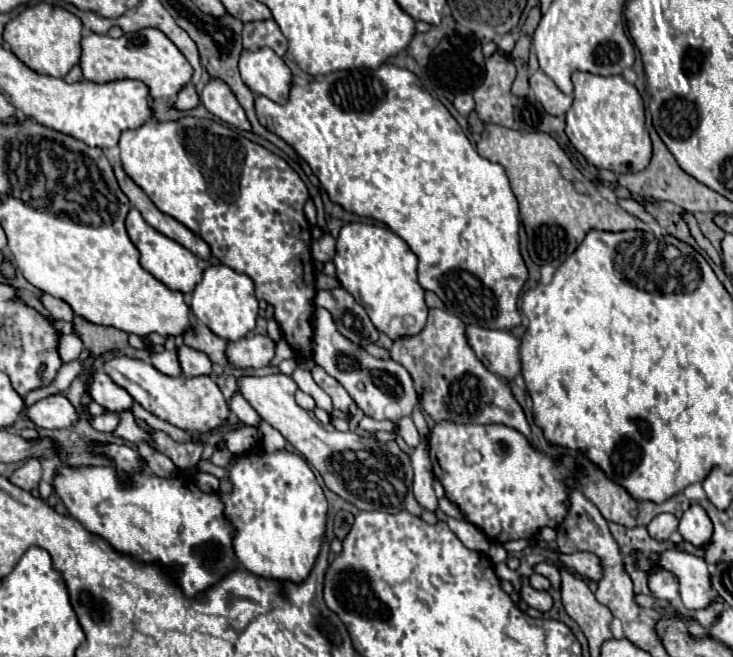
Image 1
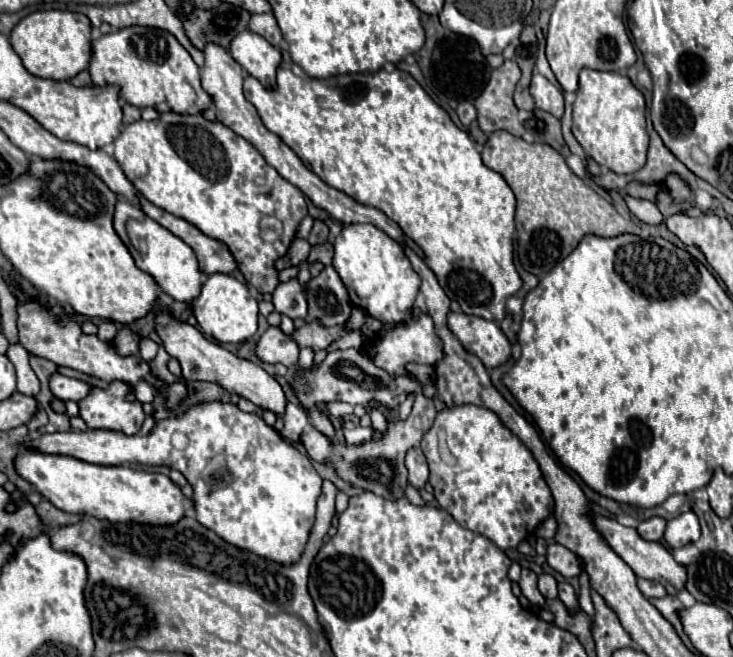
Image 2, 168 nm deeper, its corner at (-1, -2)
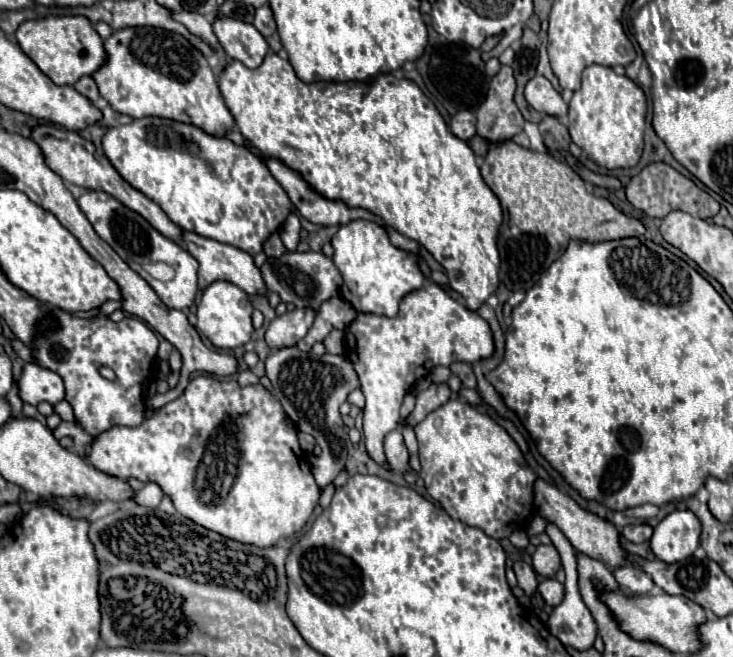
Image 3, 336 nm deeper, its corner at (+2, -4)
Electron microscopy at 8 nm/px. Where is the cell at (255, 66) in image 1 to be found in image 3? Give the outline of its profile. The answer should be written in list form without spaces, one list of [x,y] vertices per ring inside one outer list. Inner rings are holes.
[[[219,17],[213,23],[213,31],[225,53],[247,67],[259,67],[261,59],[269,53],[265,37],[251,23]]]

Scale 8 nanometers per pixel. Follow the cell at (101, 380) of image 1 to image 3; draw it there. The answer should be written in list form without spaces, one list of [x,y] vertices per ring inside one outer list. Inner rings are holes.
[[[27,363],[19,377],[19,395],[31,405],[37,405],[39,401],[55,405],[65,399],[65,385],[57,373],[35,363]]]

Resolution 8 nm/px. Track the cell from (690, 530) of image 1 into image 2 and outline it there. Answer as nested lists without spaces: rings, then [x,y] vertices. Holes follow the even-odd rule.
[[[684,511],[668,521],[664,541],[670,549],[680,549],[682,545],[694,543],[698,539],[700,539],[700,523],[694,511]]]

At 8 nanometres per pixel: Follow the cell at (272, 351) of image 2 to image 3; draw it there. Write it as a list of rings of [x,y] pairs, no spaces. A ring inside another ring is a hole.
[[[295,309],[287,311],[285,315],[277,317],[271,321],[265,333],[265,341],[271,349],[281,349],[281,347],[295,347],[309,331],[313,325],[315,313],[311,309]]]

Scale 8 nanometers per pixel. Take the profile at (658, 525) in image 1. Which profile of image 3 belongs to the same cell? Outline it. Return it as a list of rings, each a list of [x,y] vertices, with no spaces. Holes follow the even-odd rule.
[[[647,523],[627,525],[627,527],[623,527],[621,535],[631,543],[645,543],[645,541],[649,541],[649,535],[653,535],[653,527]]]

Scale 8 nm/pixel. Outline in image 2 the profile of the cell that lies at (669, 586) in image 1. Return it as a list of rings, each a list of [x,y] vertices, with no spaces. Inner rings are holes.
[[[638,579],[638,589],[642,591],[644,597],[664,597],[666,589],[658,581],[648,581],[648,579]]]

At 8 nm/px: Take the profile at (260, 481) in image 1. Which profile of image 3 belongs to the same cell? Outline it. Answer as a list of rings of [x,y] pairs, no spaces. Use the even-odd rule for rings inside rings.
[[[203,375],[189,381],[185,393],[179,399],[175,399],[175,401],[167,403],[165,407],[161,407],[151,419],[145,419],[139,427],[111,427],[105,433],[97,435],[93,439],[93,443],[89,445],[87,463],[101,469],[107,475],[115,475],[115,477],[121,477],[121,479],[135,477],[135,479],[145,481],[145,483],[155,481],[157,485],[161,485],[165,495],[169,495],[173,499],[175,509],[183,517],[189,517],[193,523],[203,525],[205,529],[211,529],[211,531],[215,531],[219,535],[225,535],[227,539],[233,539],[233,541],[239,541],[239,543],[249,543],[249,545],[255,545],[255,547],[273,547],[273,543],[277,543],[279,539],[287,539],[287,537],[297,535],[305,527],[305,523],[311,517],[315,505],[319,503],[319,495],[321,495],[321,493],[317,493],[317,483],[313,479],[307,455],[299,449],[297,429],[287,419],[283,407],[277,403],[277,399],[263,385],[239,387],[237,381],[223,381],[221,383],[221,381],[213,379],[213,377],[203,377]]]

